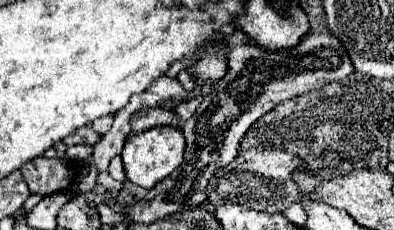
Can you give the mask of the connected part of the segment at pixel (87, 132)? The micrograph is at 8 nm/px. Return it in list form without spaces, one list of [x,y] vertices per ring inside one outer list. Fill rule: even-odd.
[[[82,126],[82,130],[76,130],[74,134],[66,136],[66,138],[64,138],[64,144],[68,144],[68,146],[72,146],[72,144],[90,144],[90,146],[94,146],[100,138],[102,138],[102,136],[96,134],[96,132],[92,130],[92,126]]]

